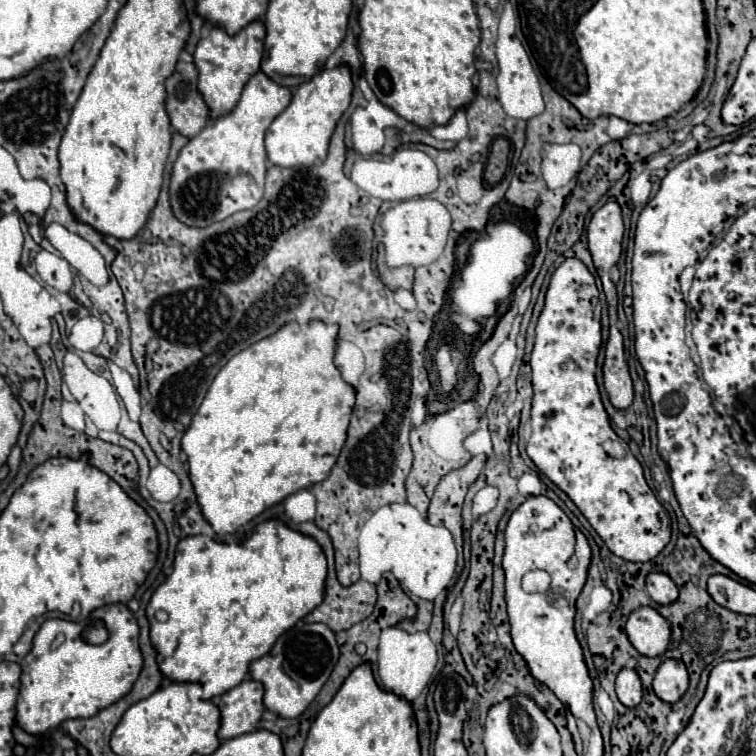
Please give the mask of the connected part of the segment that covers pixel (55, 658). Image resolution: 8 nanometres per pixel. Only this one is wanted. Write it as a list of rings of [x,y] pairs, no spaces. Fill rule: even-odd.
[[[107,604],[97,610],[109,638],[95,646],[81,638],[79,622],[49,618],[33,638],[31,652],[21,660],[21,690],[15,722],[33,736],[45,734],[69,718],[91,718],[121,700],[133,686],[143,666],[139,652],[139,626],[125,604]]]

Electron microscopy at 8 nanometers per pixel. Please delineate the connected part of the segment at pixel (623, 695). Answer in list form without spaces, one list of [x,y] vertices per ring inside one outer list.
[[[623,668],[617,674],[615,690],[617,690],[617,698],[621,700],[621,704],[625,704],[629,708],[637,706],[641,702],[641,696],[643,696],[639,674],[633,668]]]

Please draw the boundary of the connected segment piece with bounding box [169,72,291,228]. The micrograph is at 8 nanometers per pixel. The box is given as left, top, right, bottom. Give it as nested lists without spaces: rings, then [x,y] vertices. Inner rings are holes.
[[[257,72],[243,88],[241,100],[237,102],[235,110],[217,120],[209,120],[207,126],[187,142],[187,146],[179,152],[175,160],[171,186],[169,186],[171,210],[179,222],[191,228],[205,228],[215,222],[221,222],[223,218],[239,210],[253,208],[263,198],[263,184],[265,184],[265,170],[267,170],[267,154],[263,146],[265,132],[269,124],[287,108],[289,100],[291,100],[289,88],[277,86],[263,72]]]

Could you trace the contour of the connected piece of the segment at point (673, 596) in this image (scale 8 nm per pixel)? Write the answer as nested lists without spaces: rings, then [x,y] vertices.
[[[651,572],[647,576],[647,594],[657,604],[673,604],[677,600],[677,586],[665,572]]]

